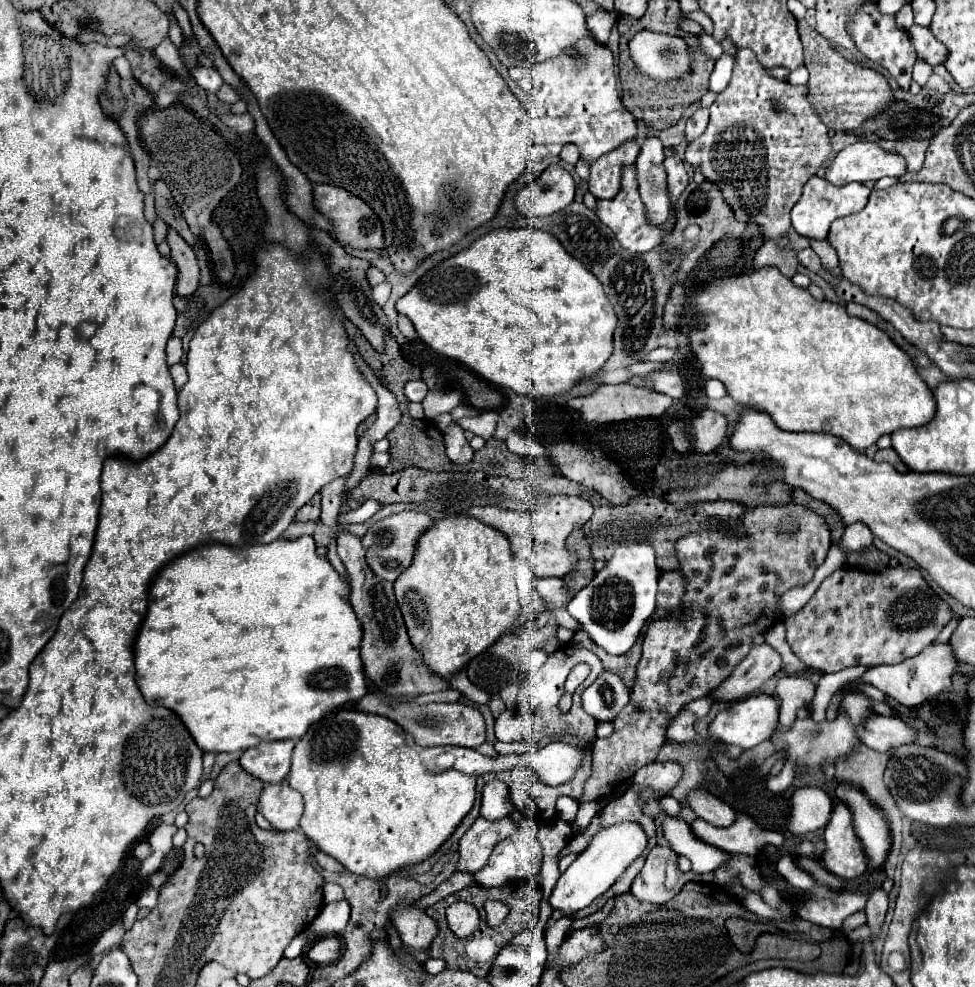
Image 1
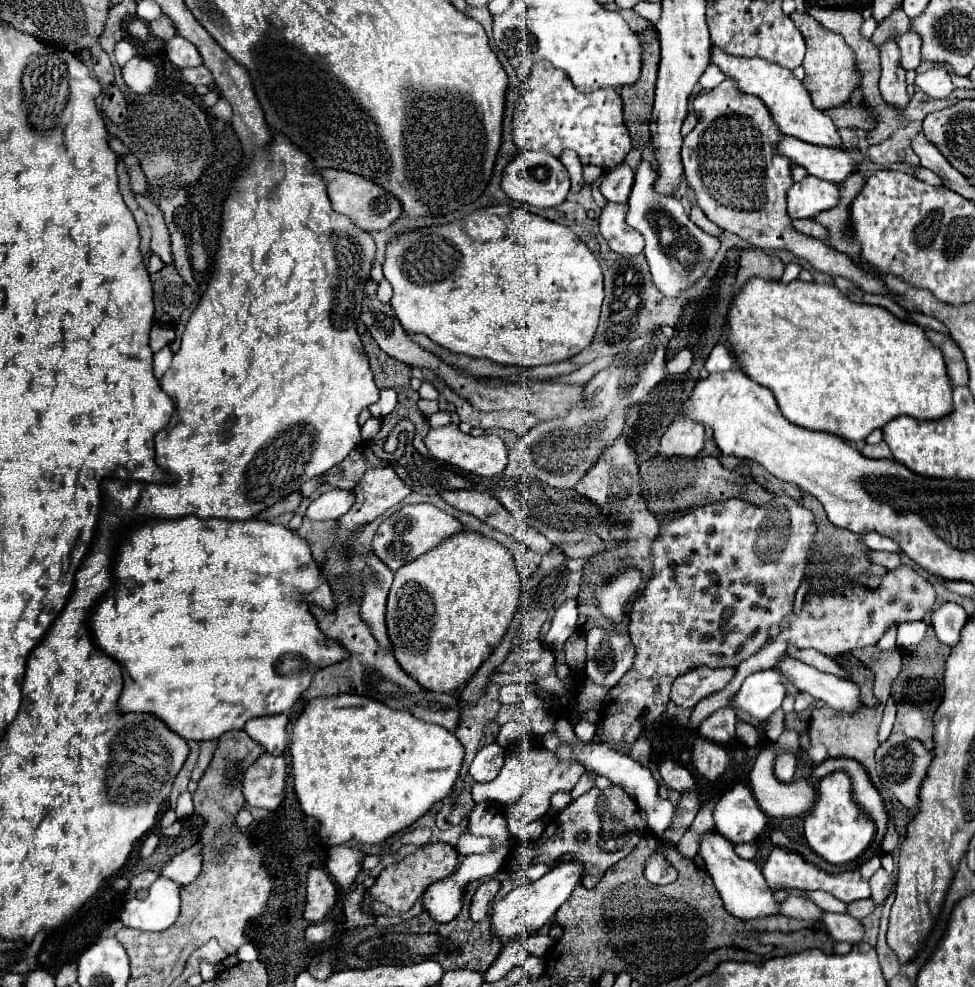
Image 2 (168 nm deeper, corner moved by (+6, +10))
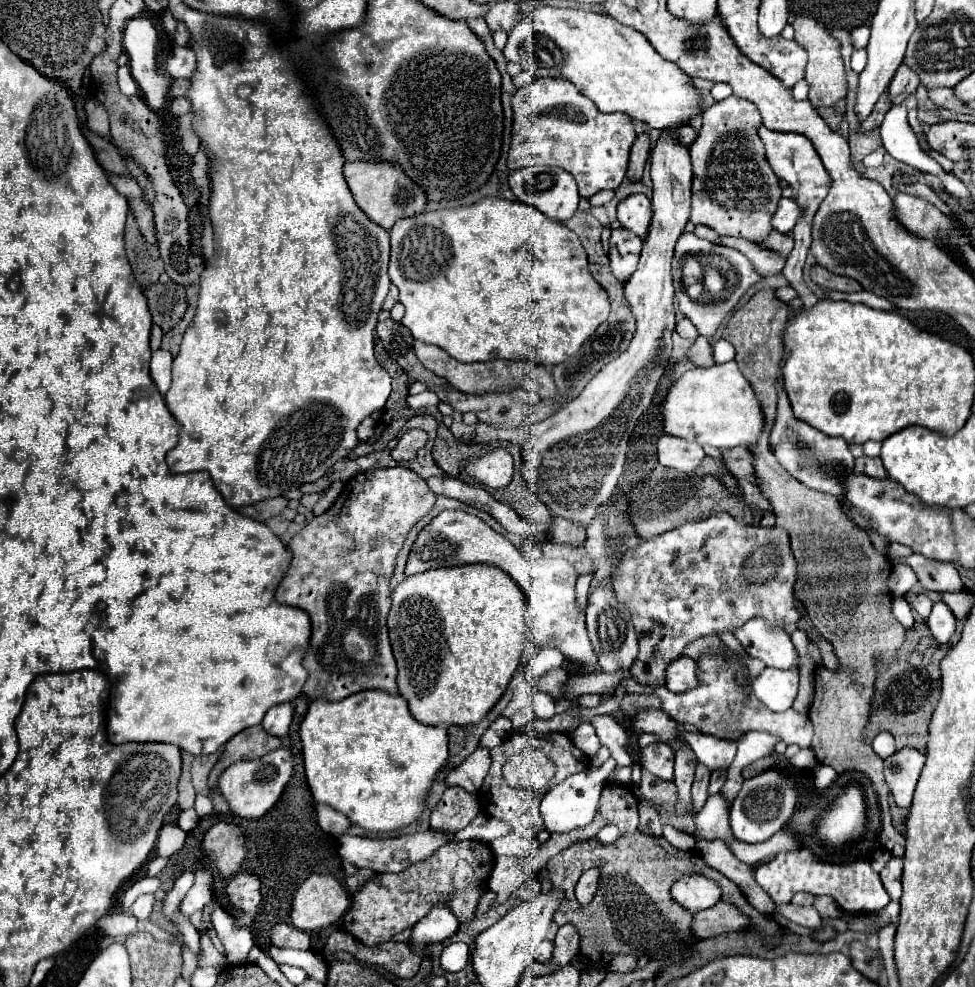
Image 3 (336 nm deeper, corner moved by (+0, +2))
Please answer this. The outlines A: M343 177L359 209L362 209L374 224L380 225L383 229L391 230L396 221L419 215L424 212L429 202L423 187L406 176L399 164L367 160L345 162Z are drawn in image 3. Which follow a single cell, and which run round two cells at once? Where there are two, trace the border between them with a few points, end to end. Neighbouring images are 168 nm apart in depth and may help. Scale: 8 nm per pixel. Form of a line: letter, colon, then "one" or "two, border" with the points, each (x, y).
A: one

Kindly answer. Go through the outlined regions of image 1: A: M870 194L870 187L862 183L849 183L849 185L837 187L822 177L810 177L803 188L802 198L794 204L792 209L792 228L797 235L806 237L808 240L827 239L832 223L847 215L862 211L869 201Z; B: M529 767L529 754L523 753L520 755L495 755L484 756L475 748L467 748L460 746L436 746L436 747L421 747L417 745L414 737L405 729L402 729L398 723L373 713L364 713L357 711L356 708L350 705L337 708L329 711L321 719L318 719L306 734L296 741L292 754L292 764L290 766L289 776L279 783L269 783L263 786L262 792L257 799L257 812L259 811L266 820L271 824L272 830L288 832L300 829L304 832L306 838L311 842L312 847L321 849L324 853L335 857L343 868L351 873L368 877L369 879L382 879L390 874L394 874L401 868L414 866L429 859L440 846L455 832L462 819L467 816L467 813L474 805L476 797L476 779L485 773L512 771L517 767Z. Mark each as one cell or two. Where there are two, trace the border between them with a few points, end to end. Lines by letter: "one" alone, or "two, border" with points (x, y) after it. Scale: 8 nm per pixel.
A: one
B: two, border (287, 778), (286, 780), (301, 796), (303, 802), (303, 810), (298, 822), (299, 828)

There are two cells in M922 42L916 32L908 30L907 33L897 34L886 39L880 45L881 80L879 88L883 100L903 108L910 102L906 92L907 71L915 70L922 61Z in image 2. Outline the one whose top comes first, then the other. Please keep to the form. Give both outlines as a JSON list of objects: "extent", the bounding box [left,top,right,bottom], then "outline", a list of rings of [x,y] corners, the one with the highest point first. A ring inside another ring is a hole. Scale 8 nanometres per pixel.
[{"extent":[898,30,922,71],"outline":[[[908,30],[898,38],[901,51],[901,68],[907,71],[915,70],[922,61],[922,42],[916,32]]]},{"extent":[879,34,911,108],"outline":[[[896,34],[880,45],[881,80],[879,80],[879,88],[881,97],[886,103],[896,106],[896,108],[903,108],[910,102],[911,97],[906,92],[907,72],[906,69],[901,68],[898,38],[899,36]]]}]

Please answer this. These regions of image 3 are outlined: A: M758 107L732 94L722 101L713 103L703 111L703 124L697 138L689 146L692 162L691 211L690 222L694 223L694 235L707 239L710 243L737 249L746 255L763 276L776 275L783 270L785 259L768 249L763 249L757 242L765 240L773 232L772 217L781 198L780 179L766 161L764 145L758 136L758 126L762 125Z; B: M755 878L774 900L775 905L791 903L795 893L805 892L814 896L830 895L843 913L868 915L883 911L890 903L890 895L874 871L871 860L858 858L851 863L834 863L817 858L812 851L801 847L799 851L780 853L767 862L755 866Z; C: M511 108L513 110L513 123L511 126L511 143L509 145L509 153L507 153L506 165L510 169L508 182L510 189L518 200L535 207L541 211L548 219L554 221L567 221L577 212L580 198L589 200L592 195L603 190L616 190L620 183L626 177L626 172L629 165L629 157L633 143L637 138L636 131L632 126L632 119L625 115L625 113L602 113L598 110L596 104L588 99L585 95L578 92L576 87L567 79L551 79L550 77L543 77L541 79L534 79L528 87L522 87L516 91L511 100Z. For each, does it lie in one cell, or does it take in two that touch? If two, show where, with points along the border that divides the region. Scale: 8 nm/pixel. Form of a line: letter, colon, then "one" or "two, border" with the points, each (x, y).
A: two, border (696, 226), (702, 224), (709, 226), (720, 235), (742, 237), (756, 242)
B: one
C: two, border (510, 172), (518, 168), (537, 164), (564, 168), (575, 180), (580, 197)

